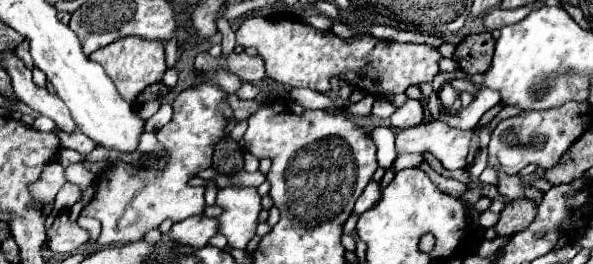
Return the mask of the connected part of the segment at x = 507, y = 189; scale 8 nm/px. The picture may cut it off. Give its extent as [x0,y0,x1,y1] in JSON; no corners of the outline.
[497,171,543,203]

